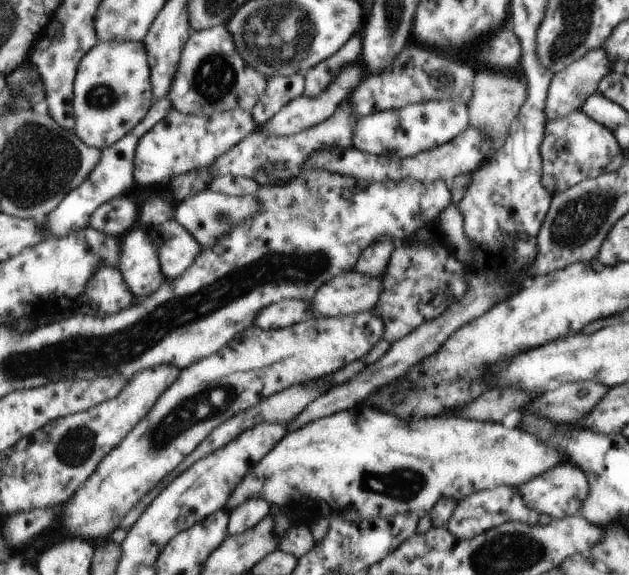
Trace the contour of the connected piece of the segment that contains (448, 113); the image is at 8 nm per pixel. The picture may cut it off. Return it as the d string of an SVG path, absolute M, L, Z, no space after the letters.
M431 100L361 117L355 126L352 140L354 147L365 154L412 158L428 149L448 144L460 136L468 126L468 108L465 102Z

